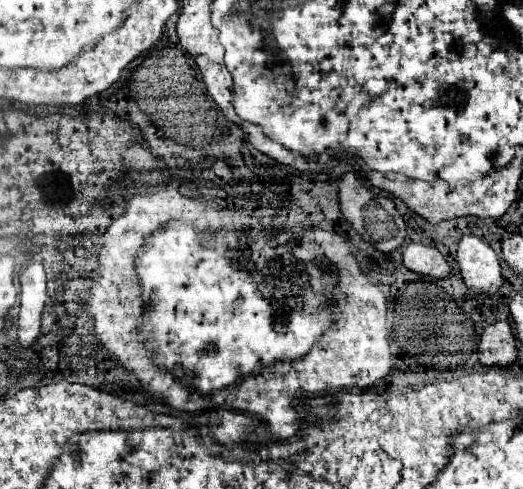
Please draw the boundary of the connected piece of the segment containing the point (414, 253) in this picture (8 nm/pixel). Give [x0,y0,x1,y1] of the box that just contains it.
[404,243,450,279]

